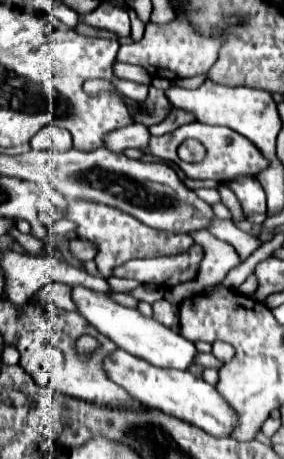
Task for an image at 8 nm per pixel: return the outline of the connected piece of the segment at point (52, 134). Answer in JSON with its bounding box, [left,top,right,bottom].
[30,125,72,151]

